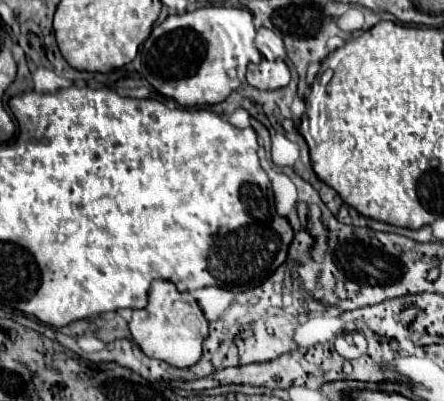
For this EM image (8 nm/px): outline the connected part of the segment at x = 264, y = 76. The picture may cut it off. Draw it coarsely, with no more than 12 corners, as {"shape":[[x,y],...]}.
{"shape":[[261,59],[247,67],[247,83],[281,89],[289,79],[283,59]]}

